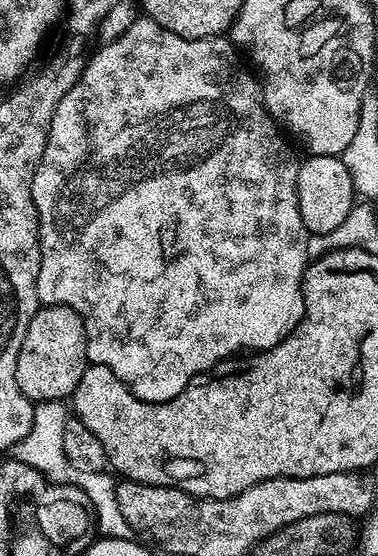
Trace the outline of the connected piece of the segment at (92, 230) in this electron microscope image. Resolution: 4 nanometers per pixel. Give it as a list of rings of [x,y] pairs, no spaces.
[[[138,17],[119,38],[98,46],[98,48],[97,52],[94,50],[88,56],[85,71],[82,73],[80,81],[69,90],[67,97],[63,97],[63,101],[59,101],[59,109],[55,109],[55,117],[51,117],[51,129],[47,137],[47,145],[43,149],[43,157],[37,162],[37,168],[33,174],[31,193],[33,194],[35,209],[37,210],[39,245],[41,246],[41,264],[37,274],[37,301],[38,304],[46,307],[67,305],[71,309],[75,309],[75,313],[79,313],[79,317],[85,326],[88,362],[98,363],[107,369],[111,369],[111,373],[115,373],[115,377],[119,377],[124,381],[143,401],[148,403],[166,403],[175,397],[179,397],[179,393],[183,393],[183,389],[188,387],[195,377],[201,377],[206,373],[212,372],[218,363],[228,360],[230,357],[240,356],[242,353],[270,351],[275,345],[279,345],[283,339],[286,339],[299,326],[301,319],[305,316],[303,280],[311,260],[307,253],[307,241],[310,233],[303,225],[303,217],[299,213],[299,201],[297,200],[297,178],[299,177],[301,164],[299,155],[296,155],[289,148],[288,141],[290,142],[290,140],[283,134],[282,128],[270,117],[269,110],[265,107],[265,95],[261,91],[258,76],[246,66],[238,48],[234,47],[228,38],[216,37],[187,40],[184,37],[179,37],[176,33],[163,29],[154,19]]]

